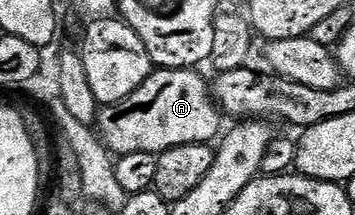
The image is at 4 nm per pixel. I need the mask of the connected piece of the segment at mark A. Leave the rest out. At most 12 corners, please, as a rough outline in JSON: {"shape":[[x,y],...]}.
{"shape":[[194,69],[155,70],[98,112],[115,156],[213,144],[224,119]]}

